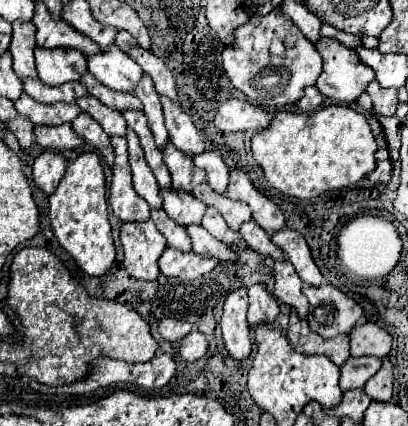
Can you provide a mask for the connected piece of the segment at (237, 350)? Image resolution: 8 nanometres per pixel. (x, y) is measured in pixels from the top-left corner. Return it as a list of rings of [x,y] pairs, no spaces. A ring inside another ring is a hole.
[[[239,288],[225,298],[221,330],[223,330],[225,350],[235,362],[241,362],[251,354],[251,332],[247,324],[247,308],[249,308],[247,288]]]

